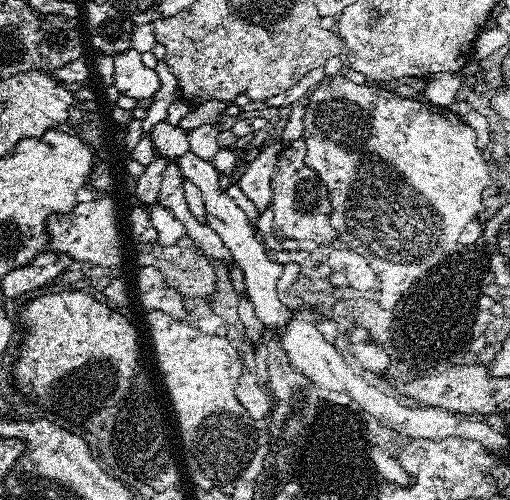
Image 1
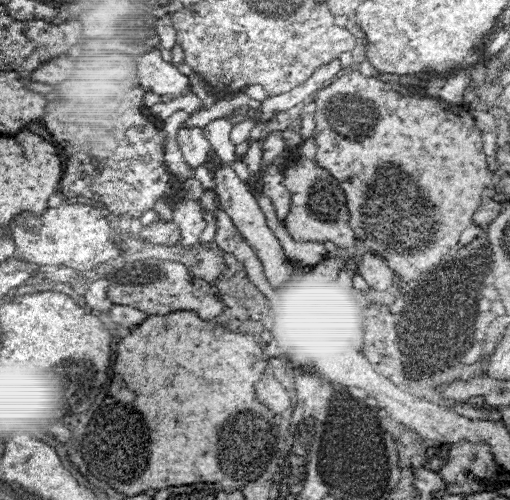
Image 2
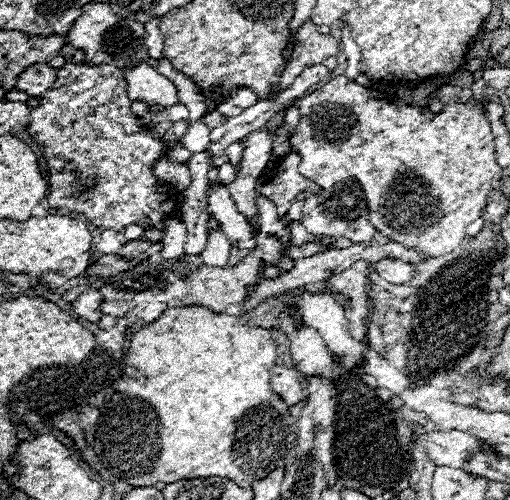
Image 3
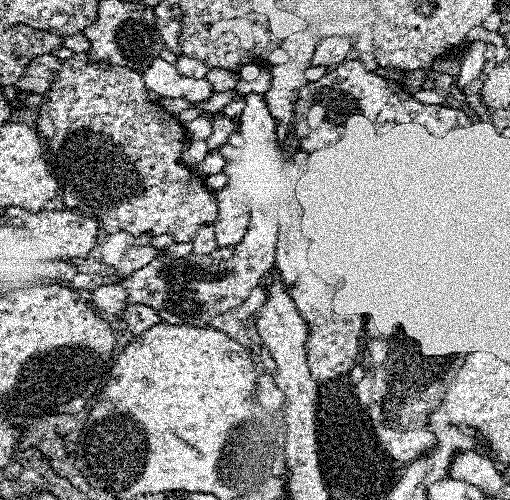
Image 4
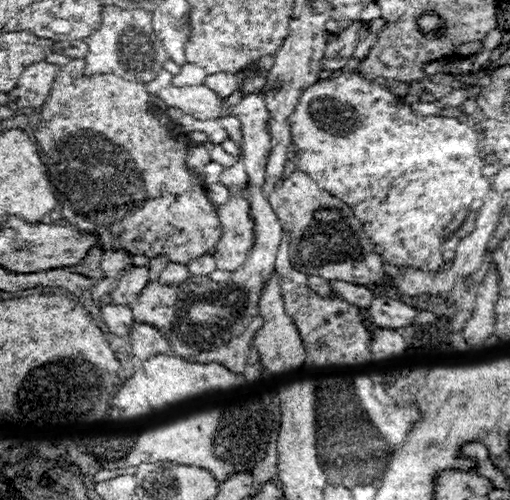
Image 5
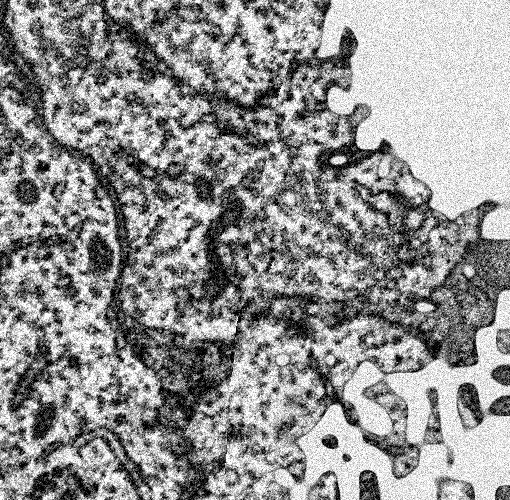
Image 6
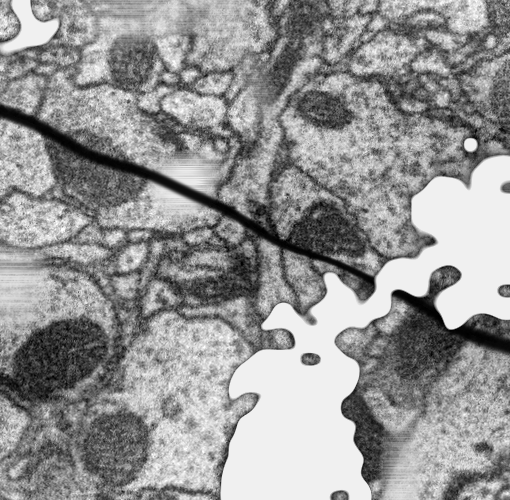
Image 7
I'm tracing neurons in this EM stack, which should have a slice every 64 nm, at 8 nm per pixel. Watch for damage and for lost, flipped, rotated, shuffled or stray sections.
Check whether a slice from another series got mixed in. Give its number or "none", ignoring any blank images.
6

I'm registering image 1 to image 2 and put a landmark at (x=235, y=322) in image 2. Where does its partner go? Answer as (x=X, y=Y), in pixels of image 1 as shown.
(x=210, y=326)

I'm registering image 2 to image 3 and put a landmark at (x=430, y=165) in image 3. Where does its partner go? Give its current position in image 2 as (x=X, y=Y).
(x=416, y=174)

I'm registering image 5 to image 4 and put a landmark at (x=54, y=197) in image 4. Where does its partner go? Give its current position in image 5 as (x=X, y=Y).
(x=55, y=208)

